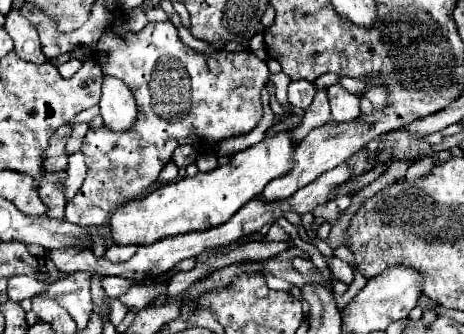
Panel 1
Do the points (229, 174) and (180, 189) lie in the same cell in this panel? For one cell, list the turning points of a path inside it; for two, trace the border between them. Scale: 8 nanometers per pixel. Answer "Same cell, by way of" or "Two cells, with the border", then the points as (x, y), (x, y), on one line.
Same cell, by way of (206, 191)

